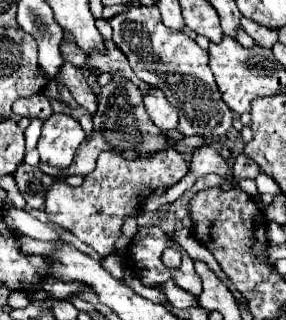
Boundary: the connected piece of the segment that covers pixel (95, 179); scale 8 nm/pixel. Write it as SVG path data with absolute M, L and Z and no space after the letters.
M164 149L156 155L134 161L128 161L112 151L104 151L98 157L96 169L86 175L80 187L70 187L64 179L56 179L46 193L44 211L54 225L74 233L104 259L116 251L124 219L138 213L138 207L150 193L154 193L154 189L176 185L186 173L188 165L176 149Z

